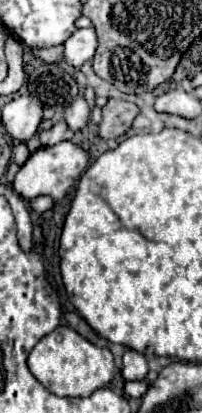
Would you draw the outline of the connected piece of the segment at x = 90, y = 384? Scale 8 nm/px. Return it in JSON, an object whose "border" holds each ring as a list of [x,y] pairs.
{"border":[[[59,325],[55,331],[45,335],[29,353],[27,365],[37,381],[59,397],[87,397],[93,391],[105,387],[115,375],[111,351],[89,343],[67,325]]]}

